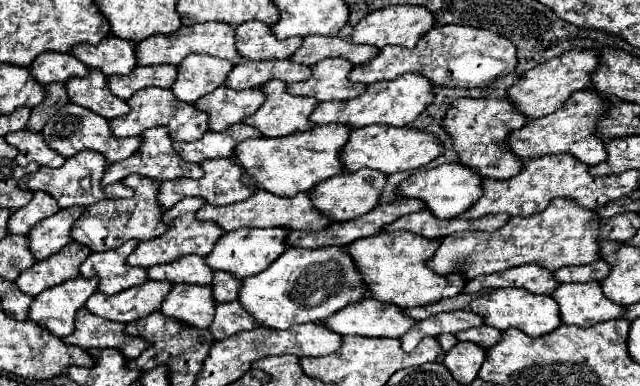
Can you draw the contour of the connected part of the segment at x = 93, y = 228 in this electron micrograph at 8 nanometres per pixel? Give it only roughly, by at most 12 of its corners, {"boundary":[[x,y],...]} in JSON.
{"boundary":[[128,176],[130,200],[84,210],[70,238],[92,252],[164,234],[160,182]]}

